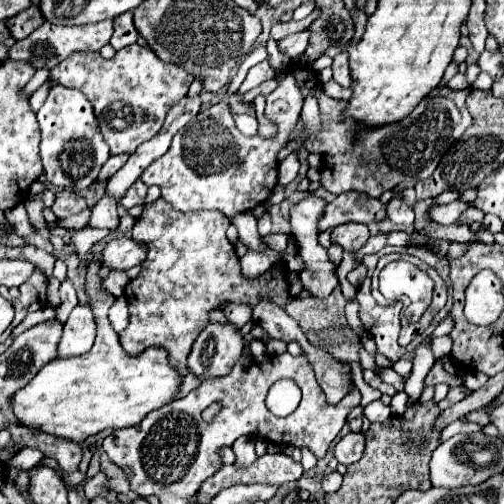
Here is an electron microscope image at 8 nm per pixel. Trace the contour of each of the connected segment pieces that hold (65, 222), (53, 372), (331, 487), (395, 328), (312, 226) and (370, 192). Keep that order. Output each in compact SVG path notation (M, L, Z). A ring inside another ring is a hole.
M87 207L85 210L83 210L82 212L72 215L66 219L62 219L60 220L58 223L55 224L46 224L46 228L48 230L51 230L53 228L57 227L62 227L65 229L80 229L83 228L85 226L87 226L90 216L91 216L91 212L92 212L92 208L93 207Z
M90 259L86 269L86 293L96 319L94 347L78 357L52 359L38 371L32 383L12 397L14 415L20 423L78 443L104 429L140 425L150 411L172 403L182 387L182 375L168 363L164 349L148 347L140 355L130 355L122 349L120 337L108 319L108 309L116 297L102 289L104 279L100 277L100 269L100 259Z
M328 473L322 479L322 489L324 489L324 493L334 493L340 487L340 483L342 483L342 475L340 473Z
M366 277L366 281L358 287L358 293L356 293L356 299L360 303L360 319L364 323L364 327L368 329L368 333L374 337L376 345L378 345L378 353L386 355L392 363L398 361L406 351L412 351L416 345L412 347L400 347L398 345L398 331L400 331L400 319L398 319L398 313L394 313L394 307L382 307L378 305L372 295L370 295L370 277Z
M310 195L306 199L302 199L300 203L294 205L294 209L290 211L290 223L292 223L292 237L296 239L298 243L298 255L300 255L304 261L304 269L300 271L300 281L304 285L304 289L312 295L312 297L318 297L318 299L324 299L332 293L332 289L338 285L338 277L336 277L336 265L330 261L328 257L328 251L318 243L318 221L322 217L322 211L324 211L324 205L326 201L316 197L316 195Z
M448 87L434 89L412 109L408 117L392 125L366 127L352 117L342 117L348 109L348 101L332 99L318 93L322 131L306 141L306 151L322 153L322 179L320 183L334 195L346 191L360 191L368 197L380 197L386 189L394 189L398 183L408 179L426 179L438 167L442 155L464 135L472 125L472 117L466 107L466 97L472 87L452 91ZM366 159L366 163L362 163ZM344 173L344 177L336 177Z

